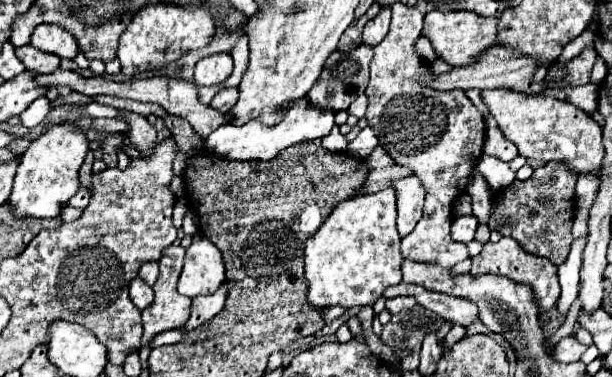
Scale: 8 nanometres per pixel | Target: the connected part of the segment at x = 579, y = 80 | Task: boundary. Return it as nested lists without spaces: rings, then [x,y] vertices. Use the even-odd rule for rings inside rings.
[[[586,48],[580,56],[576,56],[570,62],[568,62],[568,76],[566,76],[566,82],[570,86],[582,86],[582,84],[588,84],[590,82],[590,70],[594,66],[594,60],[596,60],[596,50],[592,48]]]

